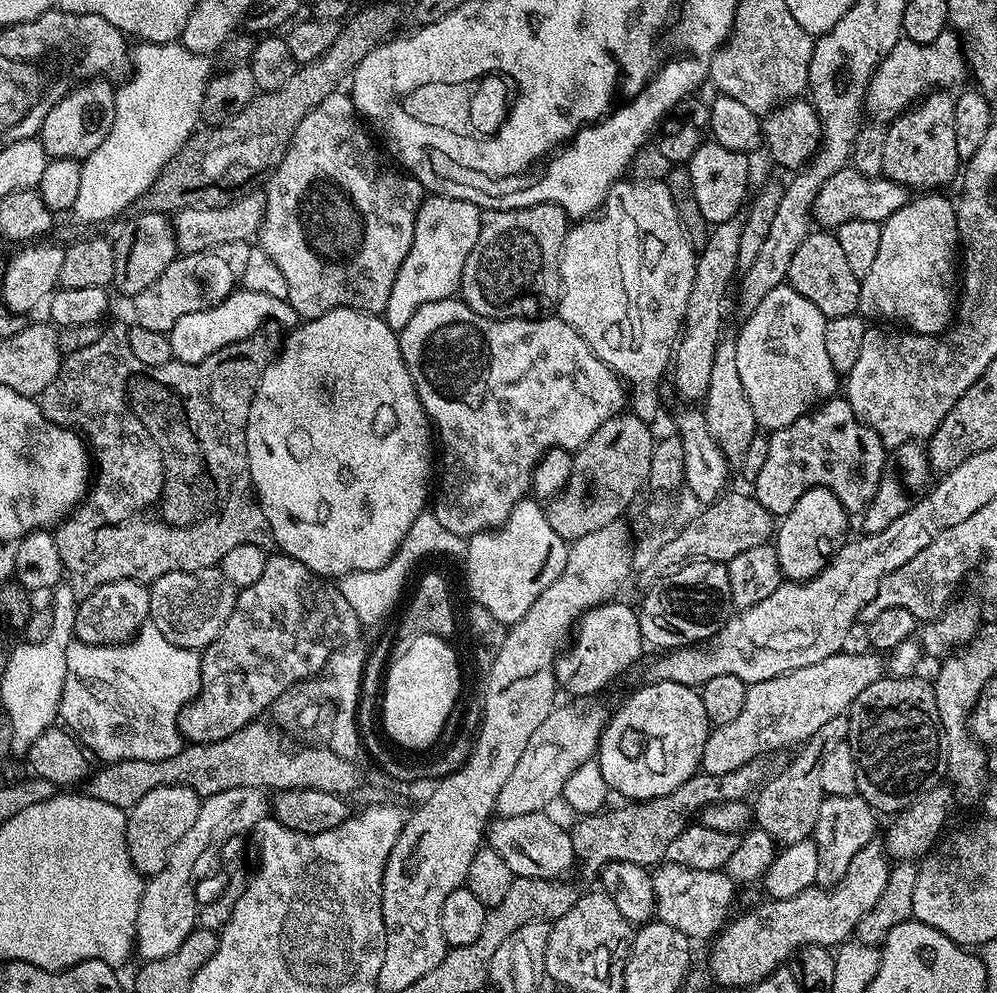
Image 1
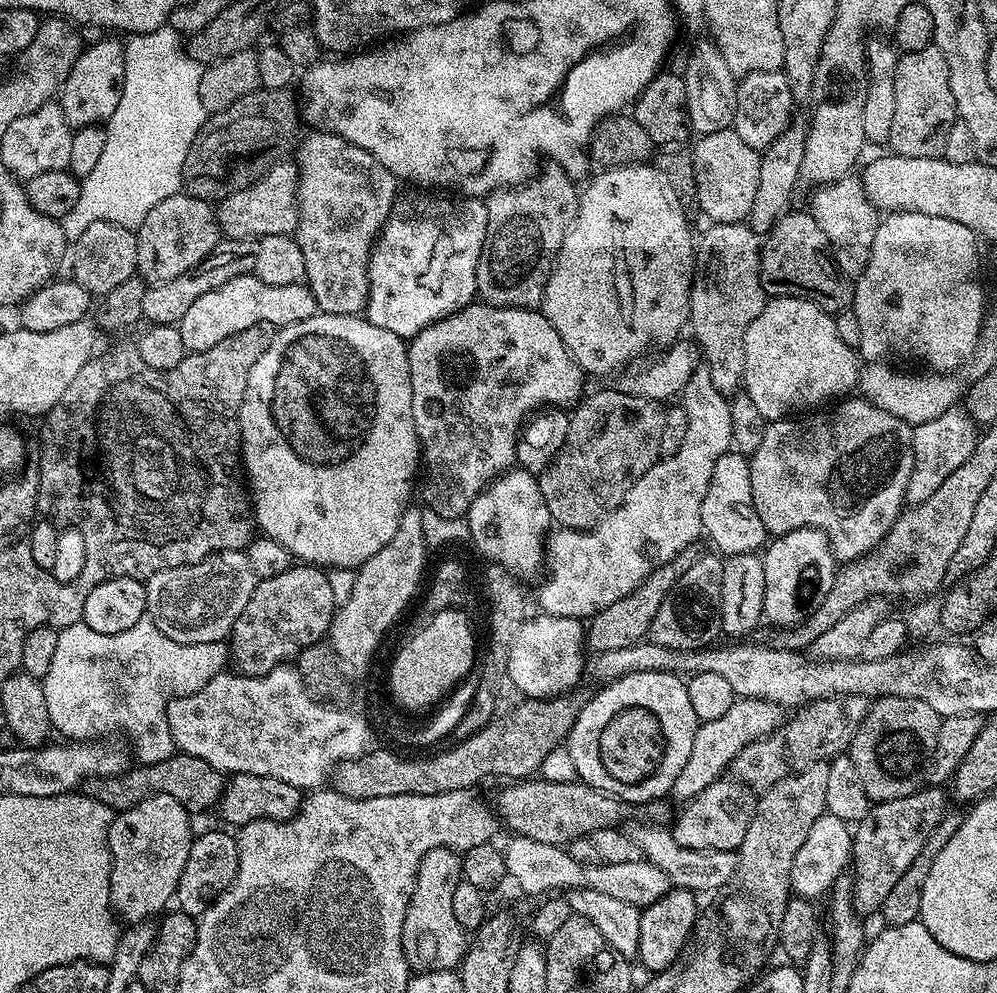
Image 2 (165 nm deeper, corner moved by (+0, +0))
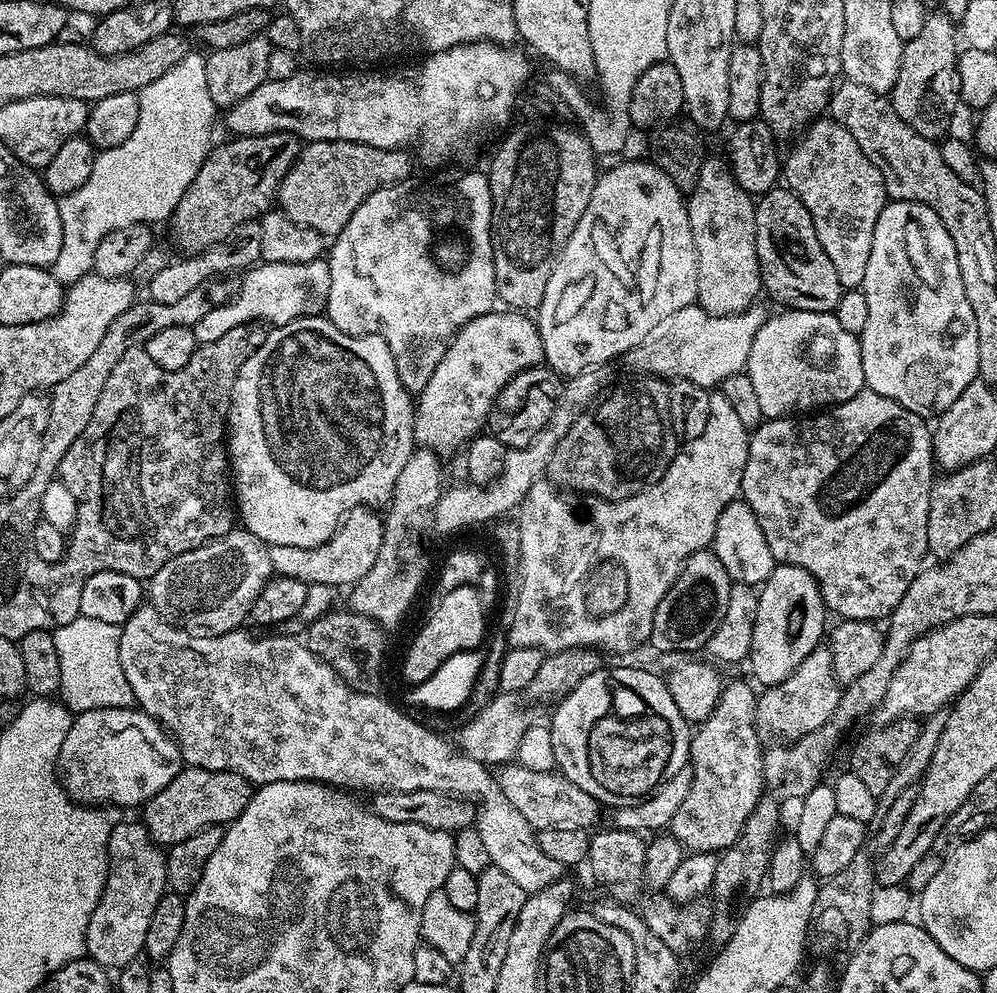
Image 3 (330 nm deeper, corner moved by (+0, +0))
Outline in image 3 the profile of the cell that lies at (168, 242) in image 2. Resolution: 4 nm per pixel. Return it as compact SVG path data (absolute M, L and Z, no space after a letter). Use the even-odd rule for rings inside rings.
M289 132L238 136L229 141L229 144L217 143L209 151L194 182L190 182L186 194L182 194L178 206L171 214L172 240L181 248L181 253L205 252L210 246L222 242L240 224L245 224L248 220L259 221L260 217L277 203L280 184L300 159L302 141L300 137Z

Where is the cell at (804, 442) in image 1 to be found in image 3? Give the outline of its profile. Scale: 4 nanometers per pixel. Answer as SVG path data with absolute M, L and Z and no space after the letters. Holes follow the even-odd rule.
M865 387L846 402L803 418L765 420L751 433L740 496L754 510L777 564L802 566L818 582L824 607L840 620L883 621L925 567L930 490L934 483L932 428L925 417Z

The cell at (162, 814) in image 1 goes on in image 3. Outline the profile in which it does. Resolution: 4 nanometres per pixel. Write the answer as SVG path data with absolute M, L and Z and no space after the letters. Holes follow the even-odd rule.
M121 822L114 826L108 843L106 886L86 926L87 959L98 962L106 970L119 970L137 959L144 951L154 906L158 906L167 888L165 849L152 841L143 823Z

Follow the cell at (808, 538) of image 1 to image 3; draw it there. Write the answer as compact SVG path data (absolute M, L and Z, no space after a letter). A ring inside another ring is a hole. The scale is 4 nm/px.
M777 564L770 578L759 585L758 591L758 618L754 618L754 642L750 657L751 679L757 685L772 688L775 684L786 682L786 678L790 678L790 674L802 666L806 654L821 647L826 636L826 609L818 582L810 573L802 570L802 566Z

